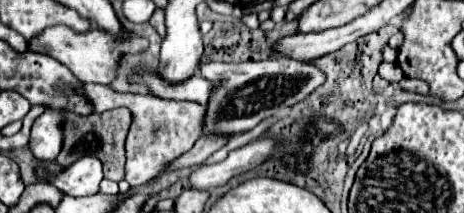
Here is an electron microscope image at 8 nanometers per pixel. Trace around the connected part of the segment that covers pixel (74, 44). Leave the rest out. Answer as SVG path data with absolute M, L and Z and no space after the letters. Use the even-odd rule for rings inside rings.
M63 25L49 27L49 29L45 29L45 33L33 37L29 41L29 49L33 53L43 53L43 55L57 59L59 63L65 63L69 67L69 71L81 81L95 81L95 83L103 83L103 85L111 85L117 79L119 59L123 57L123 53L143 53L143 51L147 51L147 47L149 47L149 41L145 37L131 39L131 41L127 41L127 45L117 45L113 37L107 37L107 33L101 33L99 29L75 33L73 29L63 27Z

